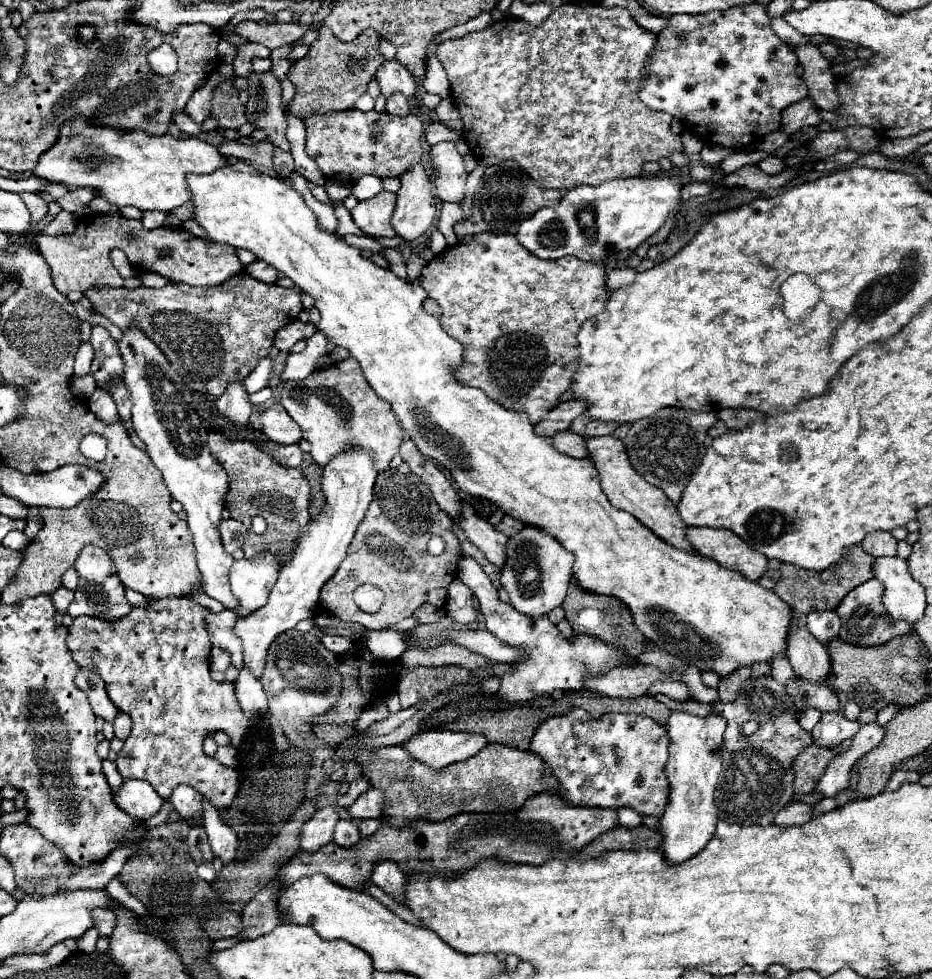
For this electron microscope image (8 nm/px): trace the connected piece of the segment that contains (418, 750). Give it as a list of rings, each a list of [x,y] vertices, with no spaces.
[[[421,731],[409,741],[401,743],[415,759],[427,763],[429,767],[441,769],[457,761],[465,761],[487,745],[483,735],[463,733],[463,731]]]

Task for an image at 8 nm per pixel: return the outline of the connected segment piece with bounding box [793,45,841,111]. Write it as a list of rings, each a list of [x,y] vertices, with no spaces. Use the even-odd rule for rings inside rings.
[[[815,45],[795,47],[793,51],[803,67],[803,81],[809,87],[809,97],[817,103],[819,109],[837,111],[841,97],[837,93],[829,61],[819,53]]]

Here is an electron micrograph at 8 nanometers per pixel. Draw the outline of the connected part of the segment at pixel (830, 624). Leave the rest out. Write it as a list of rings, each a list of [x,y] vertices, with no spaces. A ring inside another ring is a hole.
[[[813,611],[807,615],[807,627],[821,643],[827,643],[839,633],[841,619],[835,611]]]

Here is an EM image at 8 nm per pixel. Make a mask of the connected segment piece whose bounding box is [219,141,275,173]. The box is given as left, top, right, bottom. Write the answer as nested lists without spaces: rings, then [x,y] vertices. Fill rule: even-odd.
[[[223,141],[223,145],[219,147],[219,151],[223,155],[231,155],[231,157],[237,157],[241,161],[247,161],[247,163],[257,163],[261,167],[265,167],[267,171],[275,171],[273,169],[273,145],[269,141],[261,141],[257,145],[247,145],[247,143],[237,143],[237,141]]]

